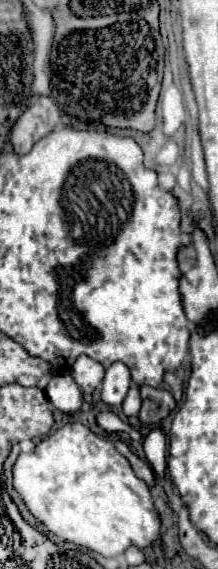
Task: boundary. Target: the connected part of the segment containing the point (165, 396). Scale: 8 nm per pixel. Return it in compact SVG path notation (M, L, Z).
M142 386L142 410L140 410L140 420L144 424L156 426L160 424L176 406L176 400L168 388L152 388L152 386Z

